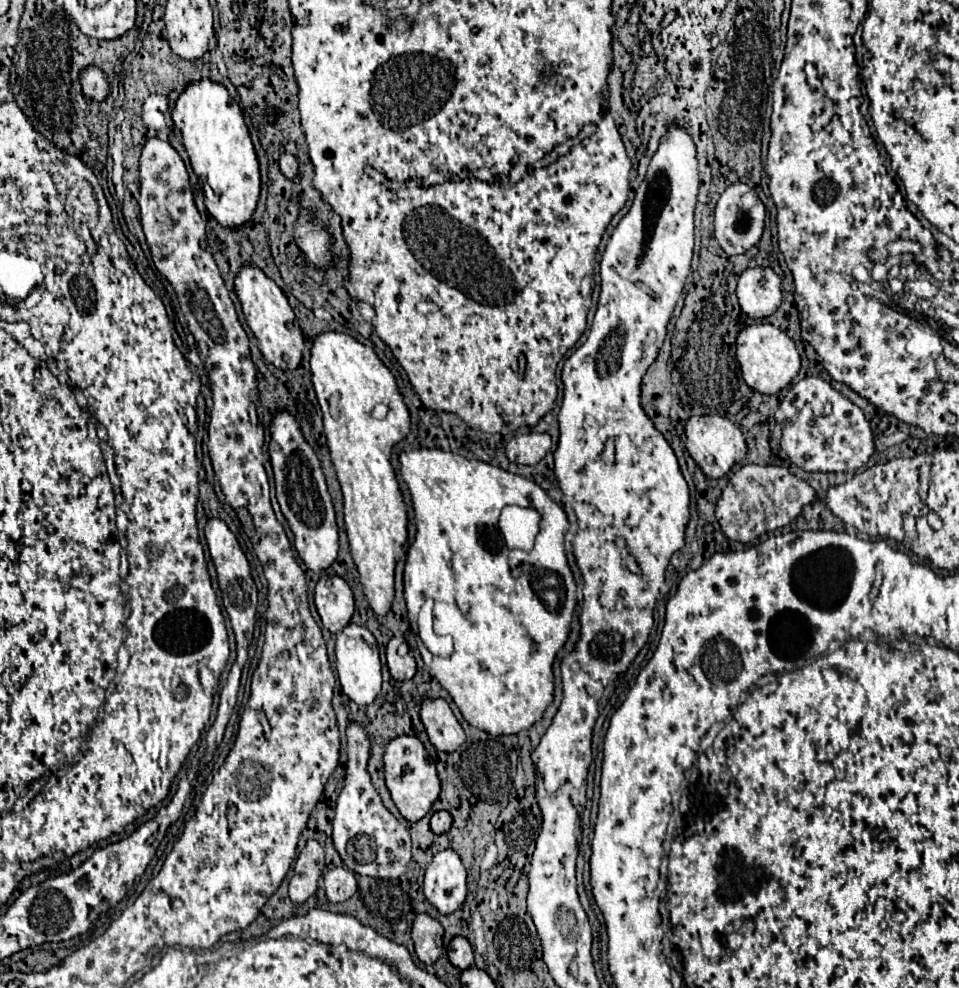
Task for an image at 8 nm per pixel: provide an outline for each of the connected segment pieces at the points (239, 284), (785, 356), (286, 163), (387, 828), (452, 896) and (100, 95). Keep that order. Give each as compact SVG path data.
M244 266L240 270L240 274L236 276L236 294L240 298L244 318L246 318L248 326L250 326L252 334L256 336L258 350L262 352L262 356L270 364L274 364L276 368L280 368L284 372L296 370L300 366L300 362L302 362L304 336L302 336L300 324L298 324L296 316L294 316L284 292L260 268Z
M758 322L758 324L746 326L738 334L736 358L740 362L742 378L746 380L746 384L762 394L778 394L784 386L790 384L790 380L800 370L800 354L796 350L794 340L786 332L782 332L780 328L776 328L768 322Z
M282 154L280 158L280 170L288 180L298 178L298 160L294 154Z
M352 724L348 726L348 764L346 764L346 784L336 802L333 845L336 846L344 864L362 876L374 878L398 878L410 864L412 842L406 826L402 826L396 816L382 804L378 792L374 790L370 776L366 772L370 742L366 732Z
M448 848L434 854L424 874L424 896L438 912L452 914L466 898L466 868L456 850Z
M86 68L80 74L80 80L82 80L82 92L90 100L104 100L110 92L110 84L104 72L98 68Z

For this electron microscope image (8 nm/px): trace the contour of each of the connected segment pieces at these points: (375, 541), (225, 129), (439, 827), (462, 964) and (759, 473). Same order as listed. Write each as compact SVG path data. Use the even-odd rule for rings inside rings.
M328 332L320 334L314 340L312 346L312 358L310 358L310 368L312 368L312 384L318 396L318 402L324 412L324 434L328 438L328 448L330 448L330 458L338 474L338 482L342 486L344 494L344 522L346 522L346 532L350 540L350 552L354 558L354 564L360 574L360 584L362 590L368 598L370 608L384 618L394 602L394 572L402 556L402 548L408 540L408 512L406 512L406 500L404 494L398 486L396 472L390 464L392 448L404 440L410 434L410 412L408 406L398 392L396 378L394 374L382 364L382 360L376 356L376 352L358 340L354 340L348 334L338 334L338 332ZM334 394L340 394L338 398L338 418L332 416L330 412L330 398ZM376 404L386 404L388 406L388 416L384 420L376 420L372 416L372 410Z
M200 80L188 84L180 94L172 120L182 130L182 142L190 158L190 166L198 176L204 192L204 204L210 216L224 228L240 228L248 224L256 212L260 198L260 166L250 140L244 114L236 100L222 84Z
M438 810L438 812L432 814L430 828L432 828L434 834L444 834L444 832L450 830L450 826L452 826L452 816L450 816L450 812L446 812L446 810Z
M454 936L448 944L448 958L456 968L464 970L474 964L474 950L464 936Z
M744 464L736 470L722 490L716 504L716 520L730 540L752 542L762 535L788 526L802 514L802 508L818 502L816 490L802 478L796 478L788 468L768 464Z

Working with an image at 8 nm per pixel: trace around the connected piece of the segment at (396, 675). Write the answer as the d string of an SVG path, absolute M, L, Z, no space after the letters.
M402 636L392 638L386 648L388 668L394 680L410 680L416 674L416 660Z

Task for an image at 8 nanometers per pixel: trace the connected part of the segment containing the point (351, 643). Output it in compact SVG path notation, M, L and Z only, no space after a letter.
M352 622L342 632L336 634L336 670L338 670L338 680L342 684L342 690L352 702L366 706L372 704L374 698L380 694L382 674L380 674L378 644L366 626Z

